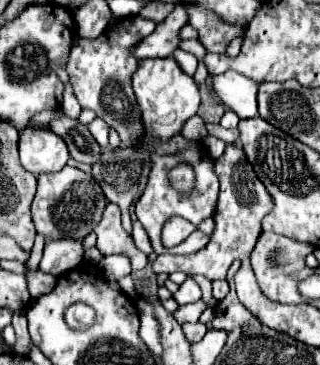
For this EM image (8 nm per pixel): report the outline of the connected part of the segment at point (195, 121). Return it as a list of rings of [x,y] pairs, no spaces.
[[[192,116],[184,128],[182,128],[182,136],[188,138],[188,140],[196,140],[196,142],[202,142],[202,138],[206,138],[206,128],[204,128],[204,120],[200,116]]]

